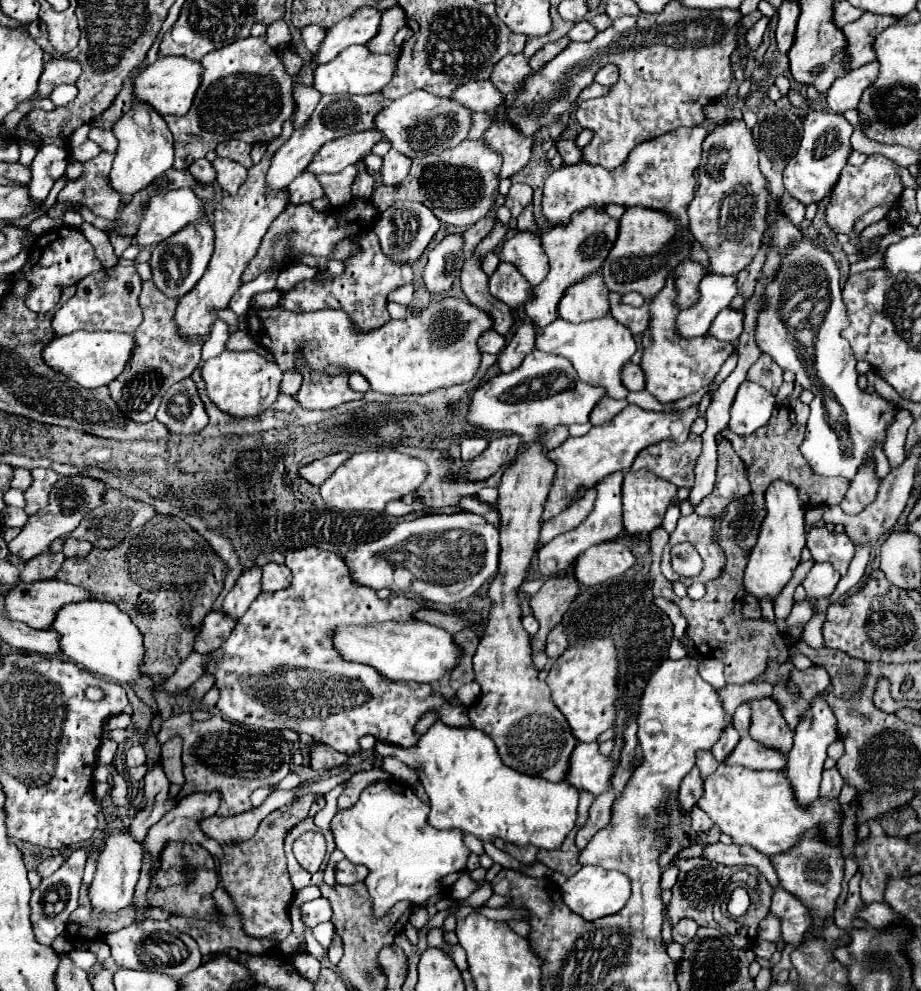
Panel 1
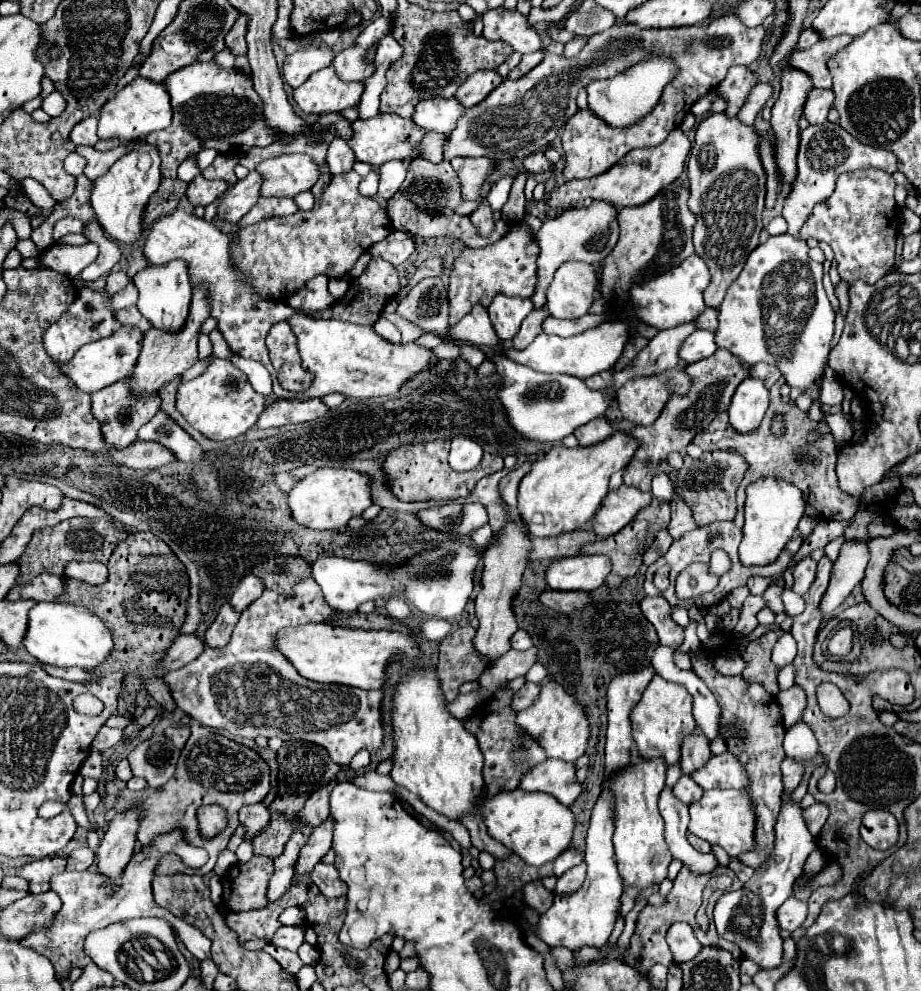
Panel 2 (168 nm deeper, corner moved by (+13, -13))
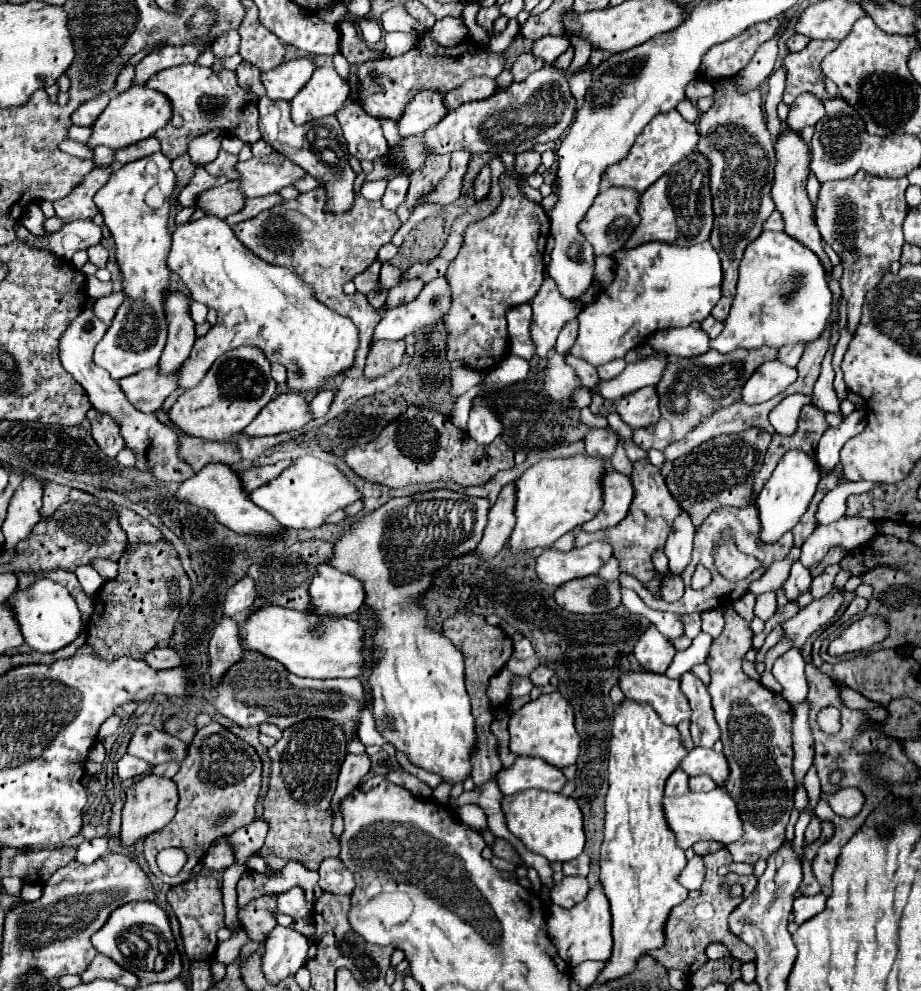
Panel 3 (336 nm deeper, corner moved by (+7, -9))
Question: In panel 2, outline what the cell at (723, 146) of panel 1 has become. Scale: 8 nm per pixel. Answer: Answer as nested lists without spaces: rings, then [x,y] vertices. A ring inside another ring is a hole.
[[[712,113],[696,127],[688,157],[688,209],[696,215],[692,233],[694,251],[710,269],[710,285],[704,291],[704,303],[708,307],[720,307],[726,289],[742,271],[746,257],[758,247],[766,175],[756,153],[756,139],[758,133],[754,127],[746,127],[738,119],[728,119],[724,113]]]

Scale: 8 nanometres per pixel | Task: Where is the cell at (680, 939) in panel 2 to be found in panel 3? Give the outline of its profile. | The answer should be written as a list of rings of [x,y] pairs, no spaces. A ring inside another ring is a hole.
[[[712,943],[712,945],[708,945],[706,955],[708,955],[708,959],[722,959],[722,957],[730,957],[730,951],[722,943]]]

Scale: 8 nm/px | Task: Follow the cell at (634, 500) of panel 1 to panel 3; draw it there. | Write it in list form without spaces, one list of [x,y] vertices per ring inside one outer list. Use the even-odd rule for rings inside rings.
[[[606,471],[602,477],[604,505],[602,505],[600,513],[596,513],[596,517],[592,517],[584,525],[580,525],[580,529],[594,533],[594,531],[618,525],[626,517],[632,497],[634,497],[634,489],[632,489],[630,477],[626,477],[618,471]]]

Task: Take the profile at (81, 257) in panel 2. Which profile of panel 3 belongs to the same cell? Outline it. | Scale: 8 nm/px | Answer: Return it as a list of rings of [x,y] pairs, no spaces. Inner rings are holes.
[[[98,243],[98,245],[92,245],[88,249],[88,255],[90,255],[90,263],[94,263],[98,269],[106,267],[106,261],[108,261],[108,251]]]

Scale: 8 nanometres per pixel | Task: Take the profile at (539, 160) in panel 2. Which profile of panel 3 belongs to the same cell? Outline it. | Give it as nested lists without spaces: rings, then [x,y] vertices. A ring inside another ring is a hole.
[[[526,151],[526,153],[518,153],[516,161],[514,161],[514,171],[520,175],[532,175],[536,173],[538,165],[540,165],[540,153],[536,151]]]

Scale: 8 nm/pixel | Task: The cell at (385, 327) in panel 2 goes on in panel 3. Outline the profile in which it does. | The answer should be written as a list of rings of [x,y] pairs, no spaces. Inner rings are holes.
[[[378,341],[378,343],[372,343],[368,359],[366,359],[364,377],[366,379],[376,379],[376,377],[386,375],[388,371],[396,369],[402,363],[404,349],[406,349],[404,341]]]

